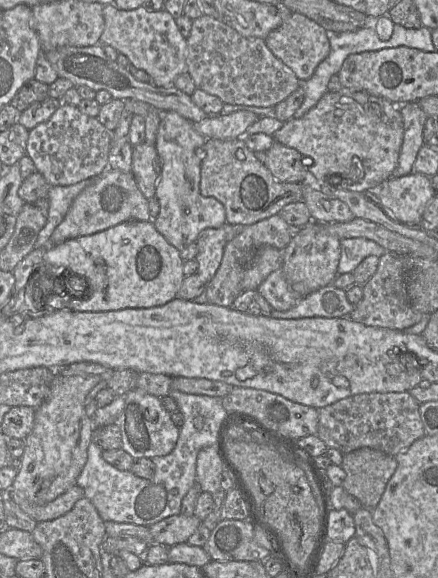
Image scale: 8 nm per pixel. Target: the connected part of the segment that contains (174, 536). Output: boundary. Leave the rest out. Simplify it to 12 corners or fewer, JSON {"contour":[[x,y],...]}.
{"contour":[[172,515],[149,526],[154,544],[187,542],[202,521]]}

